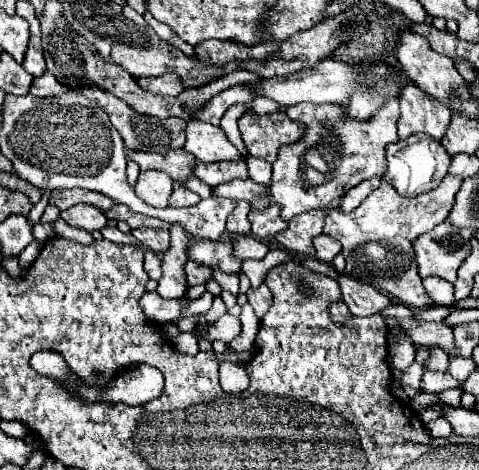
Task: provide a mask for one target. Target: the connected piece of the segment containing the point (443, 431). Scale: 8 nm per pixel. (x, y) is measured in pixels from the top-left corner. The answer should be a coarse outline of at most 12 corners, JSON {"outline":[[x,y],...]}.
{"outline":[[436,419],[426,425],[434,437],[448,437],[452,427],[446,419]]}

